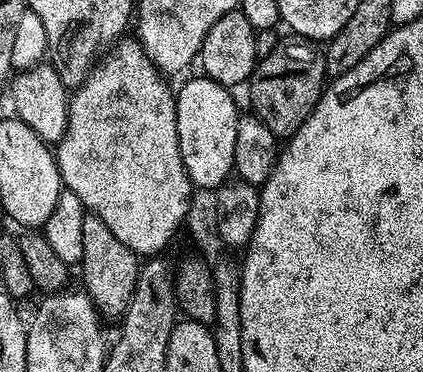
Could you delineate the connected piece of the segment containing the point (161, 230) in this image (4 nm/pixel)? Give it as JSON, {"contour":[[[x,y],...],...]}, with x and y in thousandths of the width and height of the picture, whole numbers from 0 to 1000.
{"contour":[[[317,102],[274,113],[270,137],[272,148],[255,145],[165,269],[158,358],[135,387],[139,476],[156,511],[191,530],[213,575],[234,578],[248,605],[258,605],[267,637],[277,637],[286,659],[331,691],[366,691],[385,680],[423,610],[428,621],[456,522],[456,495],[428,433],[418,379],[416,247],[409,234],[404,245],[395,226],[402,220],[366,183],[338,124]]]}

